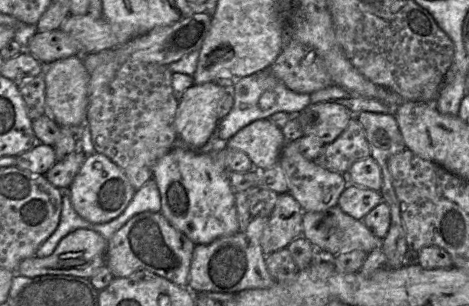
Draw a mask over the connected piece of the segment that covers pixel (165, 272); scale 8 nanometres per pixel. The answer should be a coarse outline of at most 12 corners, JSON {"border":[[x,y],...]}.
{"border":[[161,212],[108,241],[114,278],[146,270],[186,287],[195,244]]}

